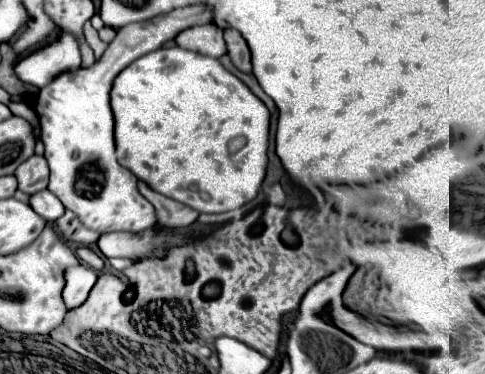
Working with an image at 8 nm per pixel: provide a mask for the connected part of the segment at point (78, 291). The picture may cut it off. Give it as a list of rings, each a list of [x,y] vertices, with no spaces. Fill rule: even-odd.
[[[76,264],[72,268],[66,268],[64,278],[66,286],[62,292],[62,300],[68,308],[76,308],[88,298],[88,292],[96,282],[96,272],[88,264]]]

